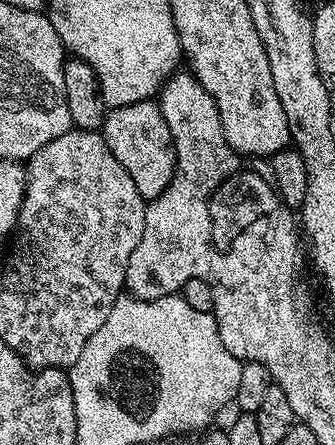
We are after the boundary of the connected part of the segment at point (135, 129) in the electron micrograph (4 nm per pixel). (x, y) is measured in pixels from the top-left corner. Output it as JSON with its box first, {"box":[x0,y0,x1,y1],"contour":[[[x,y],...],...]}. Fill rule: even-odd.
{"box":[101,99,175,201],"contour":[[[154,99],[110,109],[101,135],[109,150],[113,150],[113,158],[117,158],[117,162],[125,166],[125,174],[133,178],[133,186],[137,186],[137,194],[141,194],[144,201],[156,200],[167,189],[175,173],[175,144],[171,141],[165,114]]]}

